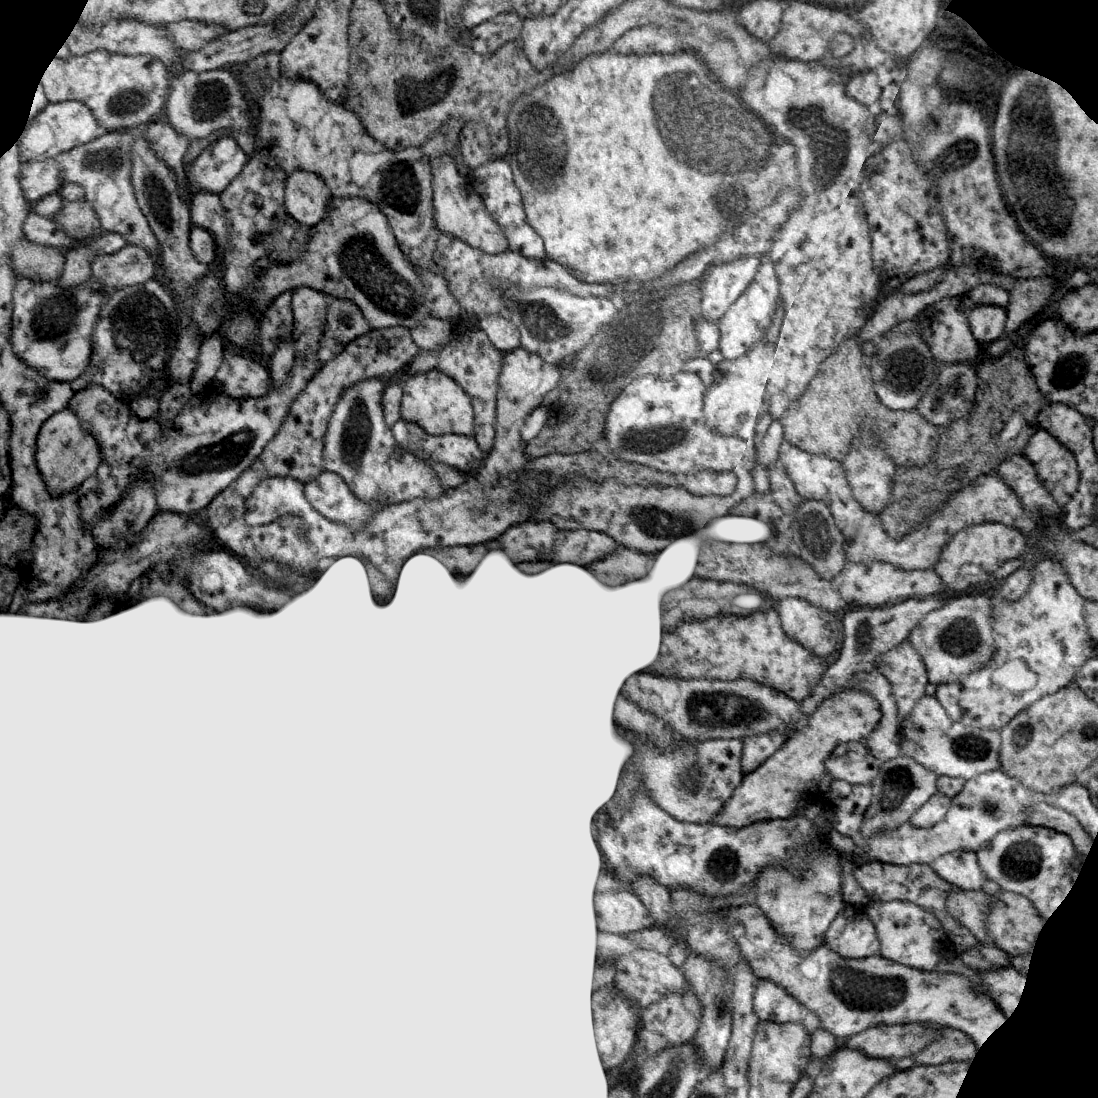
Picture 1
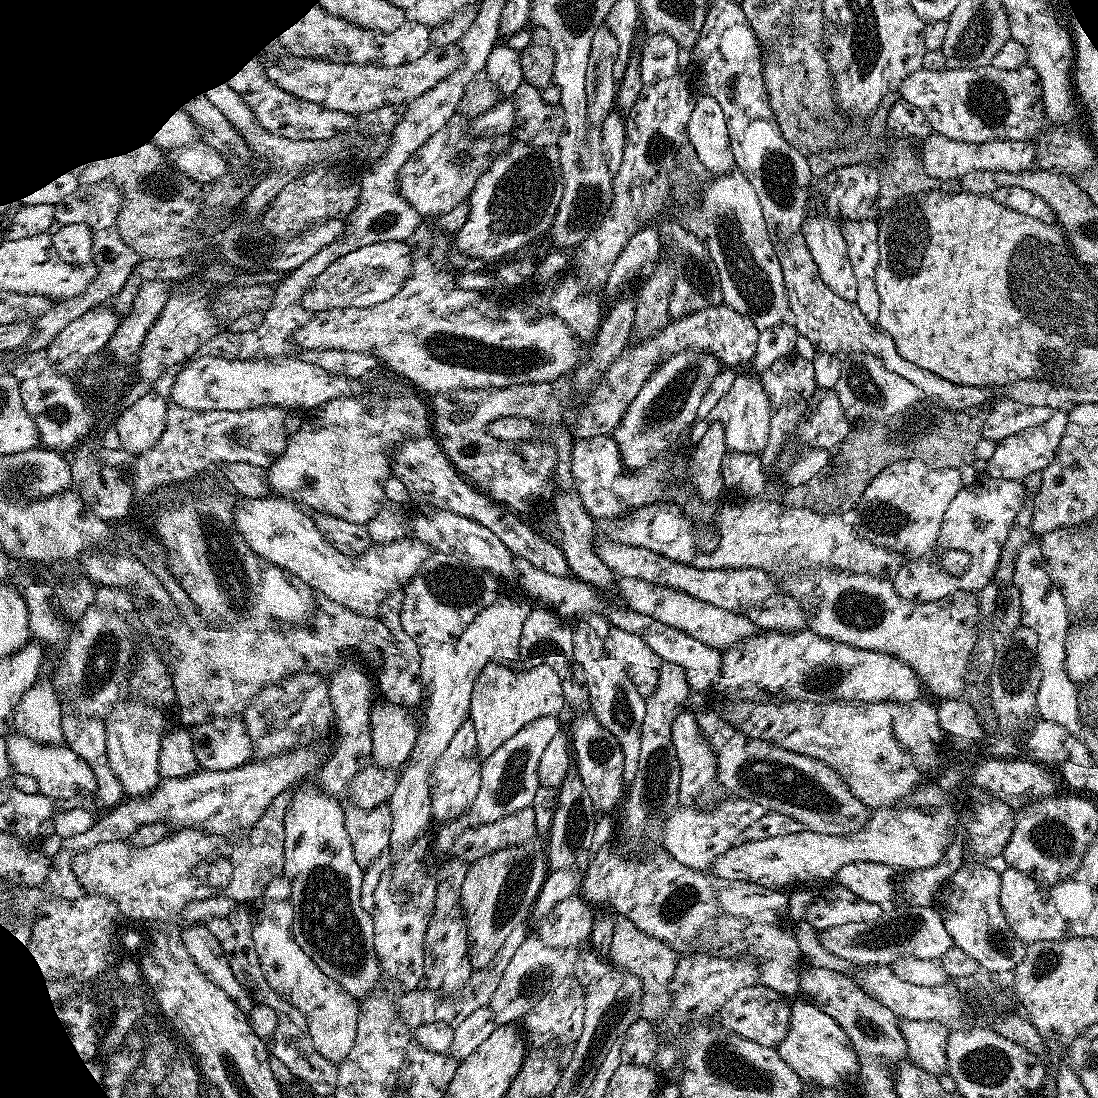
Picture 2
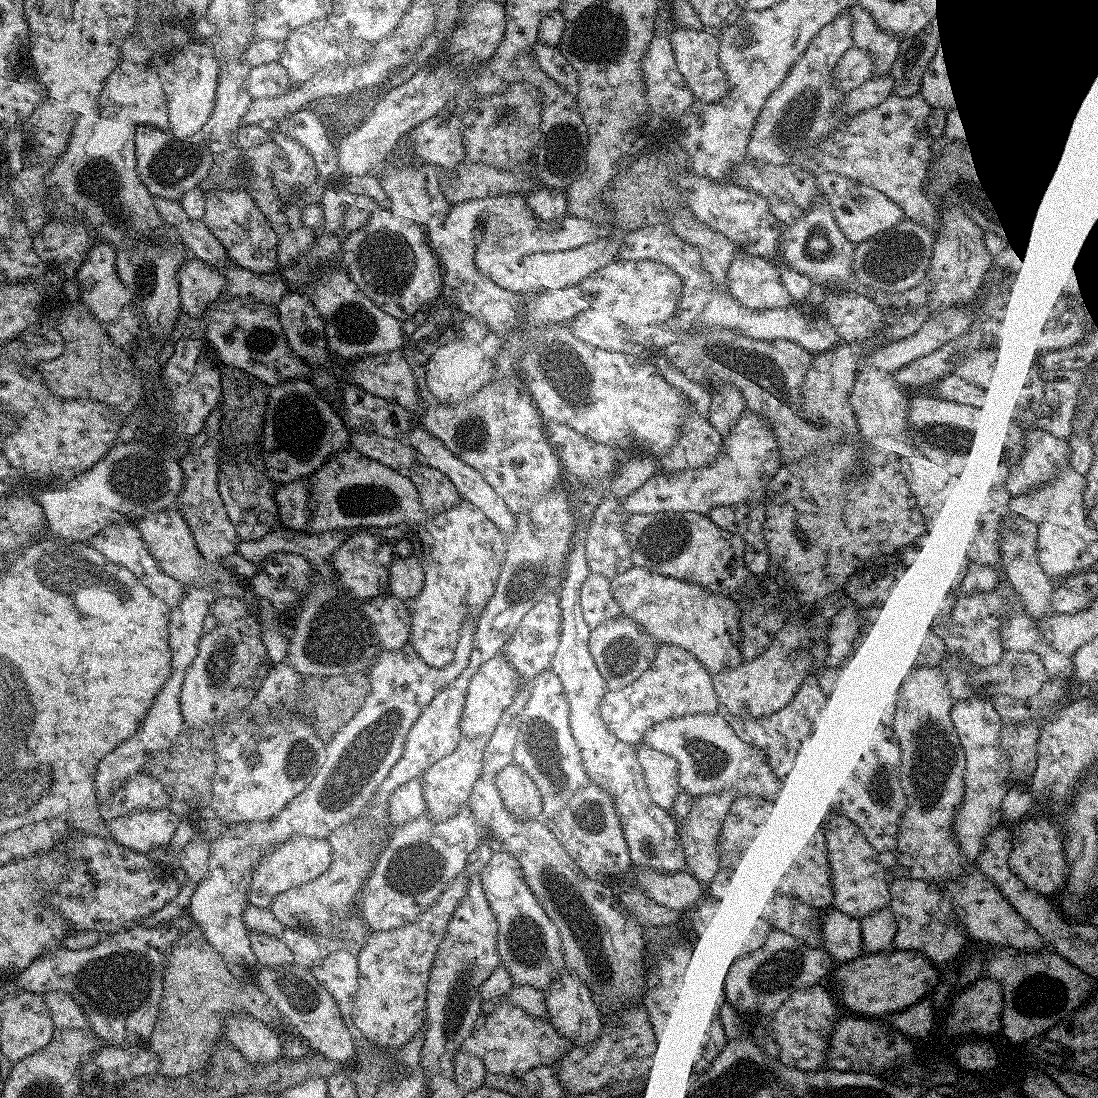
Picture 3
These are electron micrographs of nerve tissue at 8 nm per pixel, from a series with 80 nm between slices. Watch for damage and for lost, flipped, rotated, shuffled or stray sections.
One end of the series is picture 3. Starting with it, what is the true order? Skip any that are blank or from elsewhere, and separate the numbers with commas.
3, 2, 1

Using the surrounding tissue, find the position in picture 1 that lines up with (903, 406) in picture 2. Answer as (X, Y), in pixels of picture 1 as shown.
(609, 327)

